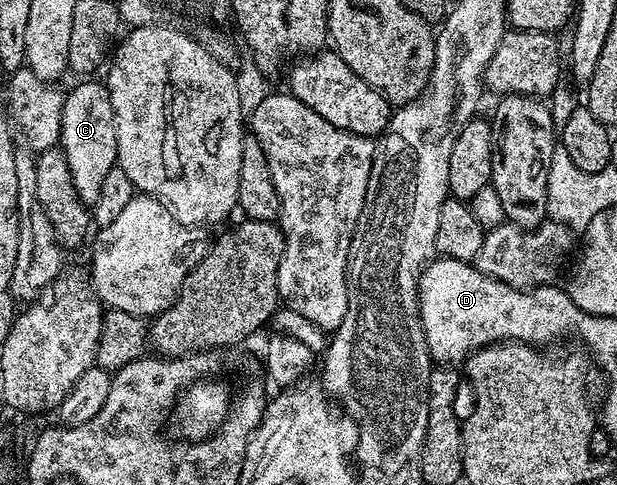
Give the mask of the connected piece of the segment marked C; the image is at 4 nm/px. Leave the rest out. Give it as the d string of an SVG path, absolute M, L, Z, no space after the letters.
M81 81L78 87L68 88L63 117L61 118L60 148L71 165L71 177L75 177L75 189L86 205L99 201L103 180L117 166L117 134L115 113L111 105L109 88L104 82Z

